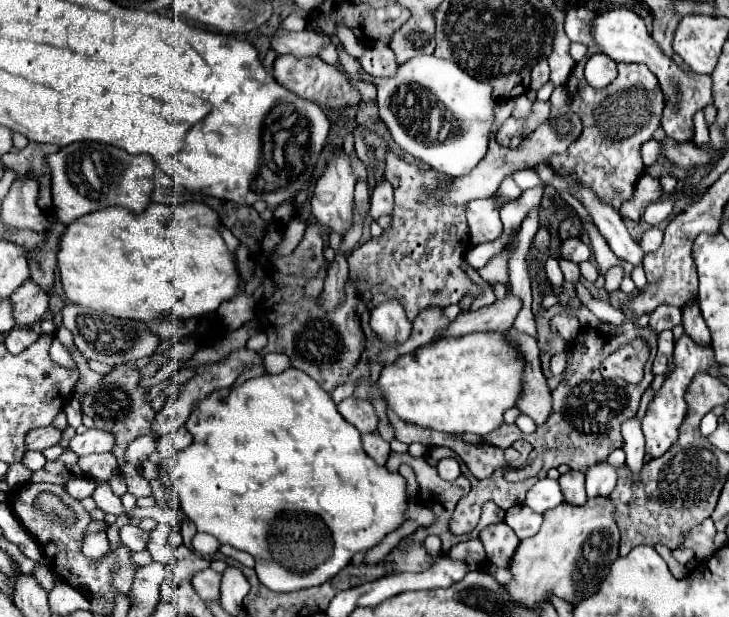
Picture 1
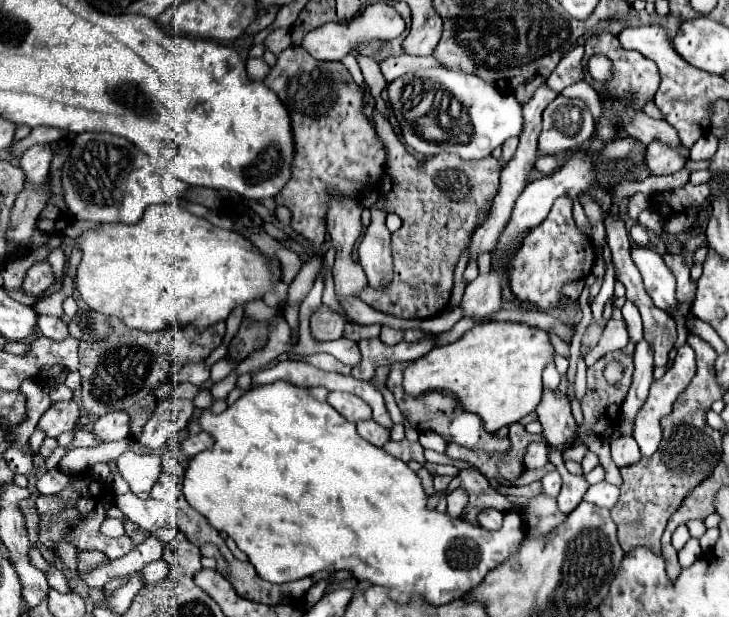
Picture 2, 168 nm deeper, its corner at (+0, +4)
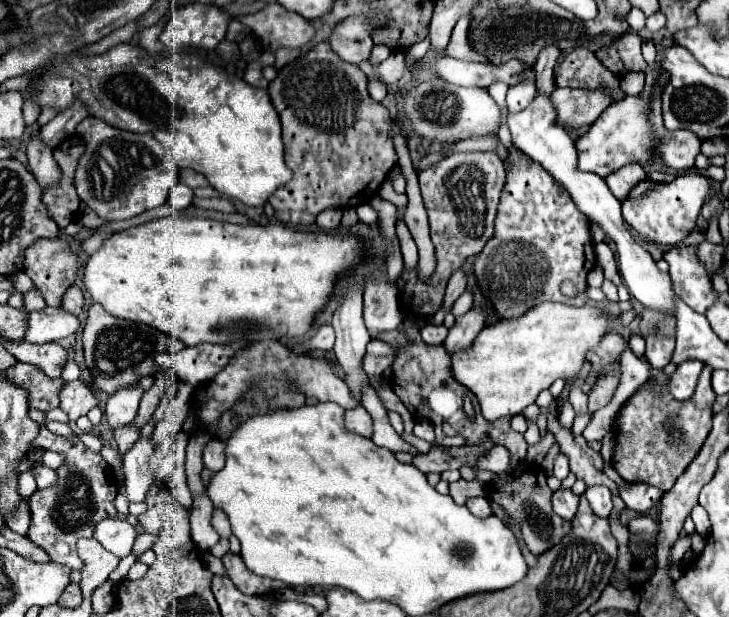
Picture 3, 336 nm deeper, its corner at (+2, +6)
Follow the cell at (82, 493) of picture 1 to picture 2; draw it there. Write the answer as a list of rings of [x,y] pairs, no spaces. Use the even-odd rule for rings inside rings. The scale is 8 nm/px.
[[[53,469],[53,471],[47,471],[47,473],[43,473],[43,475],[39,477],[37,489],[39,489],[39,493],[43,493],[43,495],[57,495],[57,493],[61,493],[69,483],[71,483],[71,477],[69,477],[67,473],[63,473],[63,471],[59,471],[59,469]]]

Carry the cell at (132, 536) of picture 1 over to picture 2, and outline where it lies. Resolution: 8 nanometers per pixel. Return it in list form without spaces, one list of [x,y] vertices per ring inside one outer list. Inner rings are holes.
[[[83,473],[83,475],[73,475],[71,477],[71,485],[65,487],[59,495],[39,495],[35,499],[35,505],[37,505],[37,511],[41,515],[41,525],[39,525],[39,541],[41,545],[45,545],[49,551],[55,551],[53,545],[59,543],[59,541],[69,541],[73,543],[79,551],[83,549],[97,549],[97,551],[103,551],[109,559],[117,559],[117,557],[123,557],[125,553],[129,553],[133,549],[133,543],[131,539],[125,535],[125,537],[119,537],[119,539],[109,539],[105,537],[99,527],[105,519],[105,511],[115,503],[115,495],[111,491],[109,485],[101,483],[101,481],[95,481],[95,477],[91,473]],[[65,501],[77,501],[75,503],[75,509],[79,511],[79,515],[73,519],[73,521],[51,521],[53,515],[61,513],[67,509]]]

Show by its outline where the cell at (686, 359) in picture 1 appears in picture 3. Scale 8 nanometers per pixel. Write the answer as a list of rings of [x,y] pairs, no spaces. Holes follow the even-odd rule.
[[[695,359],[683,361],[677,365],[677,369],[671,375],[671,379],[667,381],[667,385],[659,387],[657,391],[661,393],[665,389],[673,399],[685,401],[695,393],[695,385],[697,385],[697,377],[699,377],[701,369],[703,369],[701,361],[695,361]]]

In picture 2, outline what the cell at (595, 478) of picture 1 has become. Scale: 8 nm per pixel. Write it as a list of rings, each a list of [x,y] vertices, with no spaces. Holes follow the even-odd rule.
[[[601,481],[597,485],[591,485],[583,497],[583,501],[587,503],[593,503],[597,507],[603,507],[603,509],[611,509],[619,499],[619,487],[607,483],[607,481]]]

